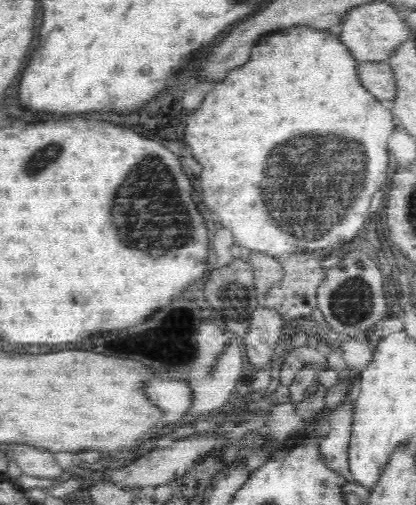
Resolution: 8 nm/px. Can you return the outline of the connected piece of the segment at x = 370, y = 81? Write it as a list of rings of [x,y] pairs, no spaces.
[[[390,61],[360,63],[358,73],[360,73],[362,83],[376,97],[382,100],[394,100],[396,98],[396,75],[394,75]]]

